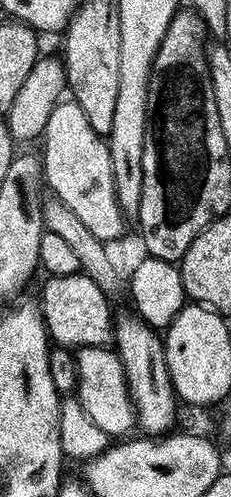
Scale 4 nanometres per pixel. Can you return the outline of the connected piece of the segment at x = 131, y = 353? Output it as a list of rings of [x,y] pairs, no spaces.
[[[117,313],[114,318],[114,349],[122,362],[126,384],[128,385],[128,395],[132,401],[132,408],[136,411],[135,425],[140,426],[141,435],[164,434],[176,422],[176,406],[178,399],[172,388],[172,381],[166,368],[166,356],[164,355],[164,344],[161,335],[152,327],[147,326],[135,313]]]

